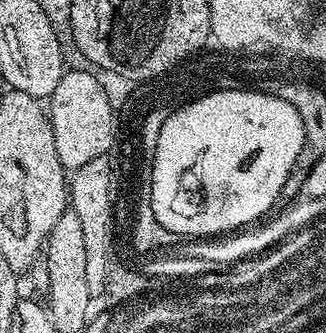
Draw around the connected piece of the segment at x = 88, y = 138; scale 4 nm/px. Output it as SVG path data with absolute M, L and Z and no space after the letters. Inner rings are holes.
M64 70L61 81L57 81L57 89L49 96L49 114L53 129L53 145L57 145L57 157L64 169L74 169L93 161L93 157L101 157L116 146L116 124L111 120L108 98L105 89L97 81L95 72L75 72Z

